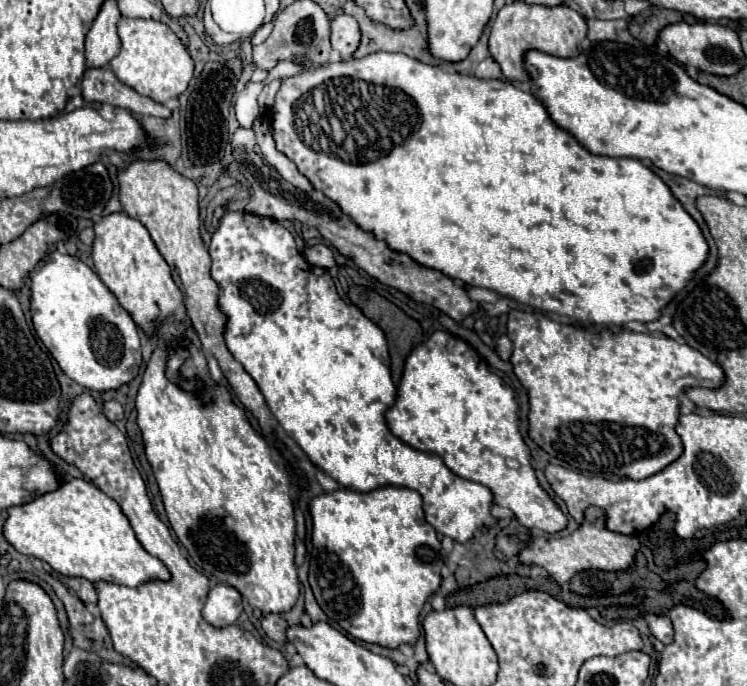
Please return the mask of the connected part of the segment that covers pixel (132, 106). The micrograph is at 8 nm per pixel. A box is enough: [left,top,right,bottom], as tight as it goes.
[82,68,172,118]

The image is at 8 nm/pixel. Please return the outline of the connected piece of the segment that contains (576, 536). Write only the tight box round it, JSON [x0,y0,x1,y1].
[520,506,640,586]

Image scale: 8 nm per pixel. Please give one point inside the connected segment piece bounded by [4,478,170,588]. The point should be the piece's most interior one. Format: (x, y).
(77, 529)

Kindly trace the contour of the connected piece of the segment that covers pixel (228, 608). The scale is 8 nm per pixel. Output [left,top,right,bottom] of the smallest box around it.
[202,584,242,626]

